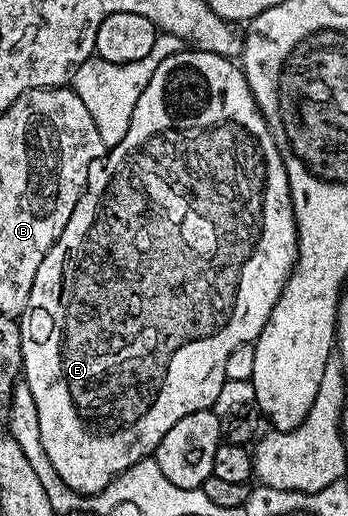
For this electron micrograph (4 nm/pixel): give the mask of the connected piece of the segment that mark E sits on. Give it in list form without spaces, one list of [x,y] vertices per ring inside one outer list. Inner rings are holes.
[[[175,50],[172,51],[169,58],[159,61],[157,70],[151,71],[149,86],[145,86],[141,98],[137,98],[137,106],[133,106],[133,118],[129,122],[129,130],[125,130],[125,138],[121,138],[121,142],[117,146],[113,146],[103,159],[95,160],[89,166],[87,187],[83,189],[81,198],[73,210],[61,238],[57,238],[57,242],[51,247],[49,254],[45,254],[45,262],[41,262],[41,266],[37,270],[37,278],[33,278],[33,290],[29,294],[29,302],[25,306],[22,316],[17,320],[21,338],[21,358],[23,359],[21,376],[24,381],[27,379],[26,395],[31,396],[35,403],[35,417],[41,430],[41,446],[63,485],[80,497],[94,496],[95,493],[105,490],[117,478],[119,472],[129,470],[138,460],[150,457],[161,442],[161,438],[165,438],[165,434],[169,434],[169,430],[173,430],[173,426],[177,426],[177,422],[181,422],[181,418],[194,412],[206,412],[213,408],[214,403],[217,402],[217,396],[221,393],[222,384],[228,380],[225,374],[225,362],[229,362],[229,354],[233,354],[233,350],[237,350],[237,346],[254,344],[255,339],[261,334],[265,322],[269,322],[269,314],[273,314],[273,306],[277,306],[287,285],[287,280],[295,271],[295,259],[299,249],[299,231],[295,225],[295,207],[291,201],[289,178],[283,156],[279,153],[279,143],[276,142],[253,94],[247,91],[247,79],[243,77],[242,67],[234,59],[227,59],[215,53],[190,51],[178,52]]]

